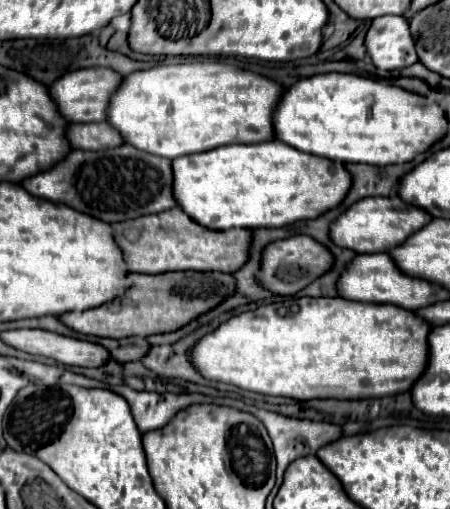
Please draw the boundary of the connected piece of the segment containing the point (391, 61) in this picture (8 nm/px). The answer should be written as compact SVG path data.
M381 16L373 20L365 46L373 64L381 70L401 70L419 62L409 20L403 16Z

